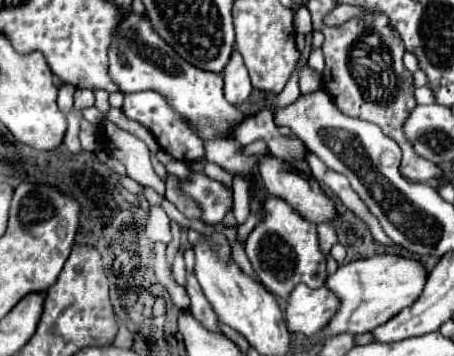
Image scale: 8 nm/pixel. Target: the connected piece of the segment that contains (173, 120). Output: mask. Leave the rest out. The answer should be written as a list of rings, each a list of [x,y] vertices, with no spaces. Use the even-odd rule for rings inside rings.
[[[155,91],[129,93],[129,95],[125,95],[125,103],[123,103],[121,109],[123,109],[123,113],[125,113],[129,119],[139,121],[143,127],[147,127],[147,129],[153,133],[153,137],[157,139],[159,147],[161,147],[165,153],[169,153],[173,159],[183,161],[183,163],[193,163],[193,161],[205,157],[203,141],[189,129],[189,125],[185,125],[185,121],[183,121],[179,115],[175,115],[175,113],[169,109],[167,101],[165,101],[159,93],[155,93]]]

